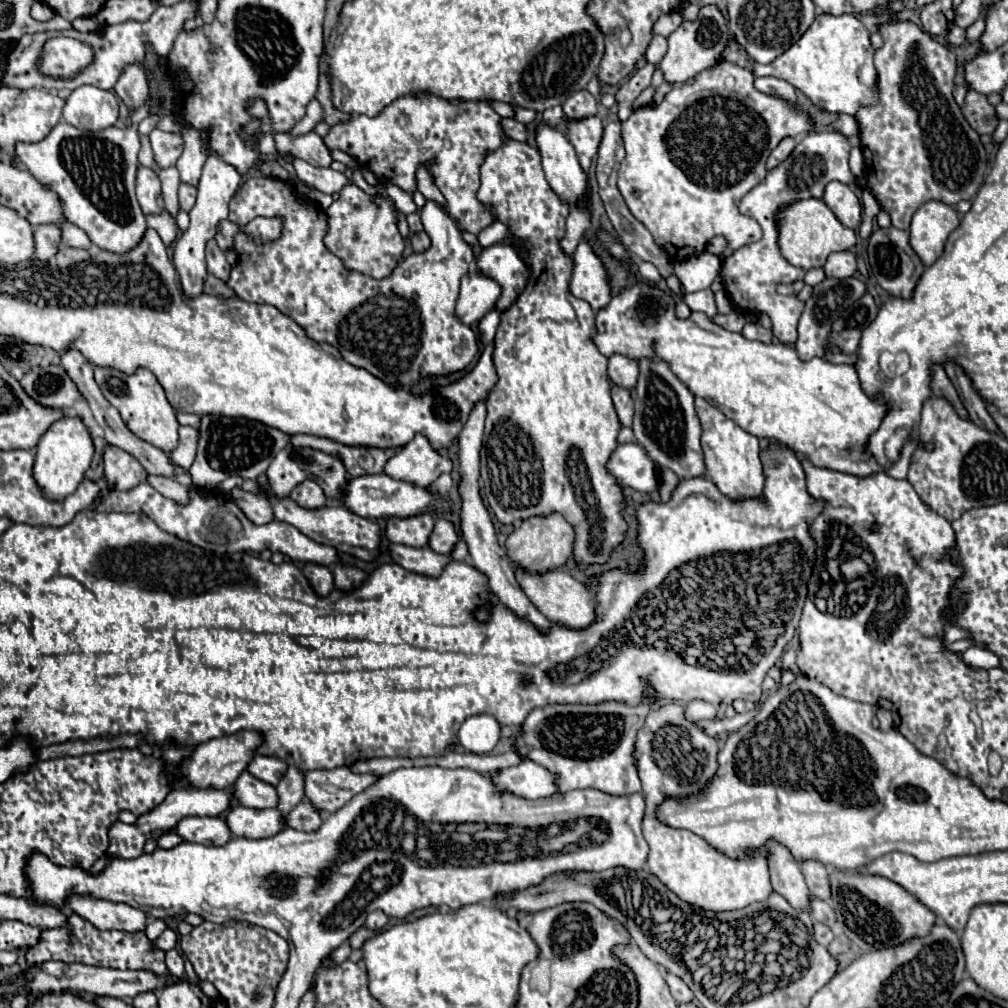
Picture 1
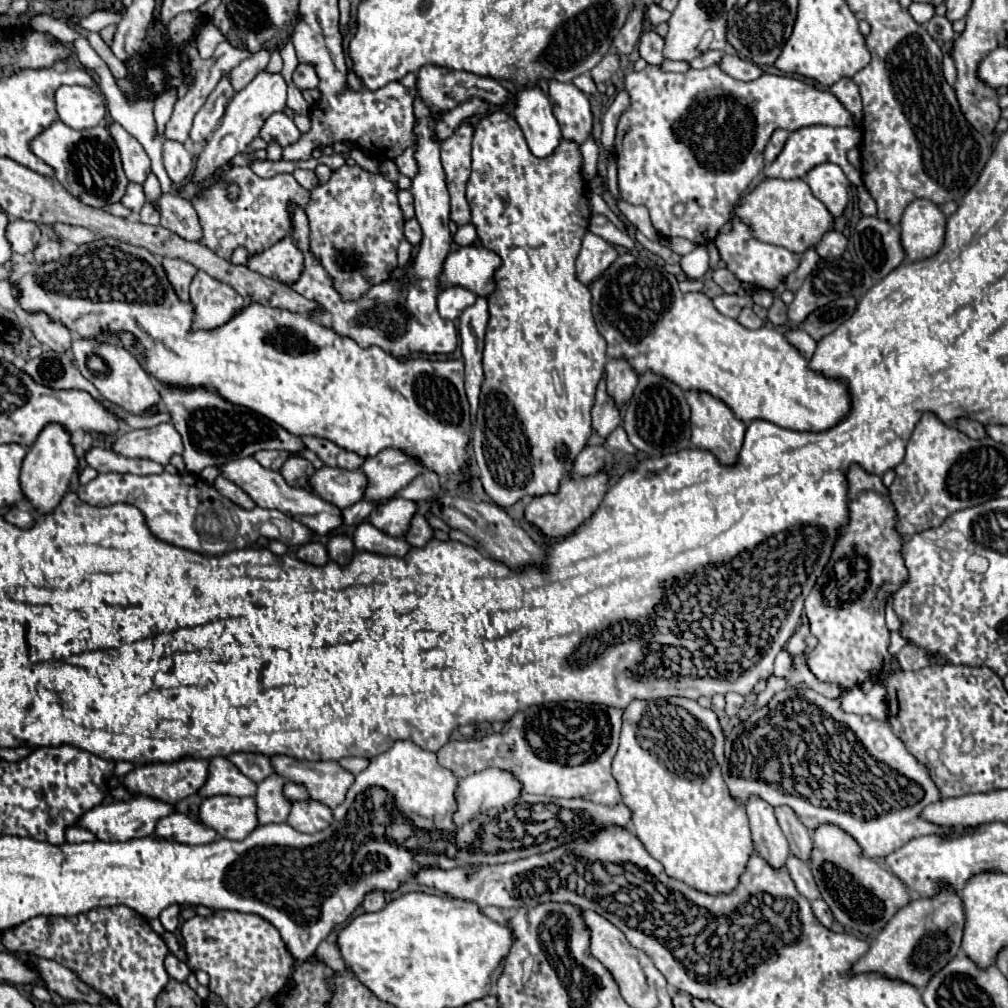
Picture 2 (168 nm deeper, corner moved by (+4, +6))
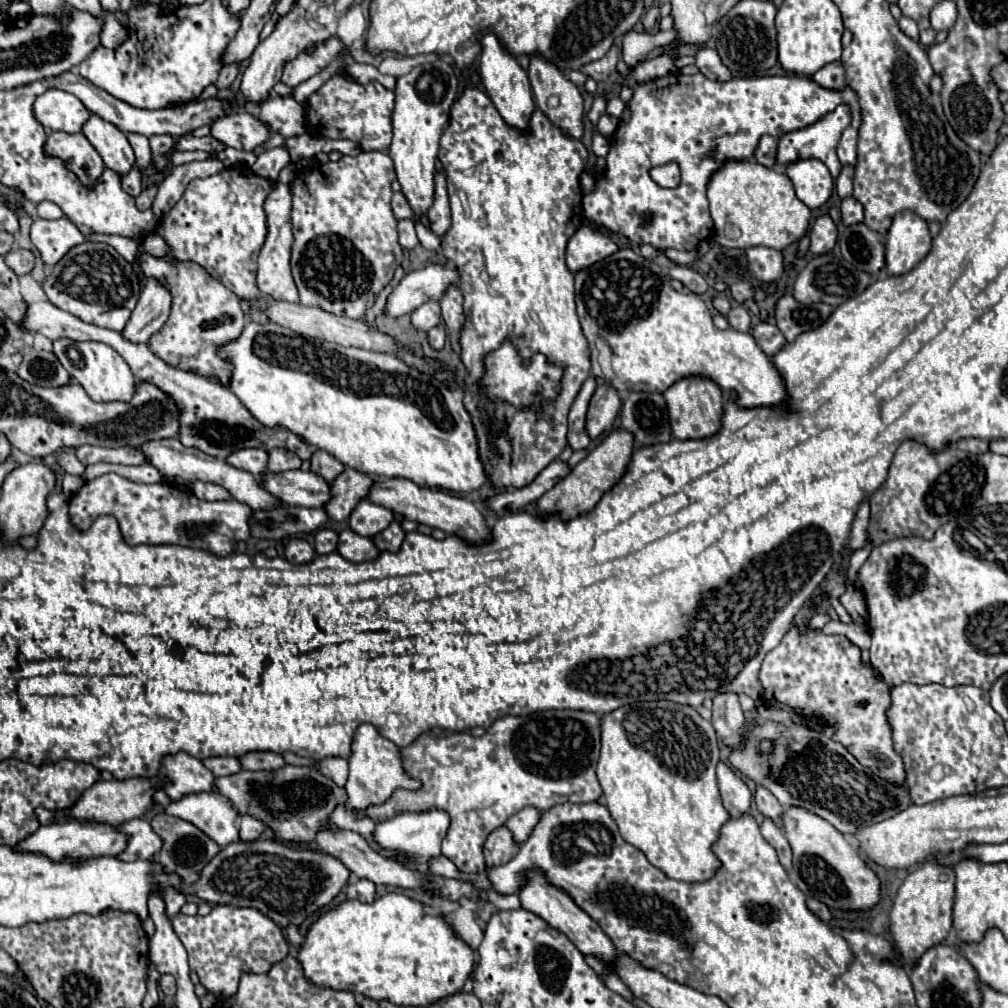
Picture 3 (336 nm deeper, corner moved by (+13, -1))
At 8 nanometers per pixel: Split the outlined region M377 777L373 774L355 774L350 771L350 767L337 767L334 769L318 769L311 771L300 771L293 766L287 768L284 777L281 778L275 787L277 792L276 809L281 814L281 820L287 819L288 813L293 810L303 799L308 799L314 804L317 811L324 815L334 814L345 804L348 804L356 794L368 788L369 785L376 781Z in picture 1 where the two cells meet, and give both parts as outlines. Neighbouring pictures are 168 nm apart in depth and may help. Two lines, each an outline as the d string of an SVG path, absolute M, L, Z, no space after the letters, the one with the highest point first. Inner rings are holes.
M289 766L275 789L277 792L276 809L281 814L281 820L285 821L288 813L305 799L303 771Z
M350 767L303 771L303 775L305 799L324 815L334 814L377 780L373 774L355 774Z

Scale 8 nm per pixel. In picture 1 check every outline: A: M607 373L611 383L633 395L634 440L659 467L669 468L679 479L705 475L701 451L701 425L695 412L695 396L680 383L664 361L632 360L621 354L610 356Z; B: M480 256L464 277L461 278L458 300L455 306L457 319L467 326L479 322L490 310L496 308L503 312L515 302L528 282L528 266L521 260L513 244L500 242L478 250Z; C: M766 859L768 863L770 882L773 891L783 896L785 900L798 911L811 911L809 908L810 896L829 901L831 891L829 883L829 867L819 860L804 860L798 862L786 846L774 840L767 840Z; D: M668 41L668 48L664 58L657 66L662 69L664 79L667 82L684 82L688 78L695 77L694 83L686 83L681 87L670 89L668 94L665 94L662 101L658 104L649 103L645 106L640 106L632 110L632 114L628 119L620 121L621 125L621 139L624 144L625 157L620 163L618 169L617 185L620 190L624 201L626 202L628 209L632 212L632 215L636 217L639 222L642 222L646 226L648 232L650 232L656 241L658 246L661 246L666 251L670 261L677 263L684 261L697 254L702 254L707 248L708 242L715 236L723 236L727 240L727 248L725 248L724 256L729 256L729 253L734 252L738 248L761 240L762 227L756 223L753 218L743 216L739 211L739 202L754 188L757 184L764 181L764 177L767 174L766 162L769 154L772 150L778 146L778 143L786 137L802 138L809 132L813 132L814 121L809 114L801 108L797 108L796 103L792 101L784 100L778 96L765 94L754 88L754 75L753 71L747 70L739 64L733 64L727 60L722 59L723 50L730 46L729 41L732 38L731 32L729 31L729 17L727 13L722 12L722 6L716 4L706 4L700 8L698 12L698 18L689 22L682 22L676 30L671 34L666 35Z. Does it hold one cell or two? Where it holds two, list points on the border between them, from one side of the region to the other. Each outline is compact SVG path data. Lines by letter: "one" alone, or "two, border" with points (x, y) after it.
A: two, border (638, 361), (638, 376), (632, 391)
B: two, border (472, 265), (481, 273), (491, 277), (499, 285), (500, 292), (495, 302), (495, 307)
C: two, border (799, 862), (800, 871), (807, 885), (807, 890), (811, 895)
D: two, border (721, 59), (710, 67), (703, 69), (695, 77)

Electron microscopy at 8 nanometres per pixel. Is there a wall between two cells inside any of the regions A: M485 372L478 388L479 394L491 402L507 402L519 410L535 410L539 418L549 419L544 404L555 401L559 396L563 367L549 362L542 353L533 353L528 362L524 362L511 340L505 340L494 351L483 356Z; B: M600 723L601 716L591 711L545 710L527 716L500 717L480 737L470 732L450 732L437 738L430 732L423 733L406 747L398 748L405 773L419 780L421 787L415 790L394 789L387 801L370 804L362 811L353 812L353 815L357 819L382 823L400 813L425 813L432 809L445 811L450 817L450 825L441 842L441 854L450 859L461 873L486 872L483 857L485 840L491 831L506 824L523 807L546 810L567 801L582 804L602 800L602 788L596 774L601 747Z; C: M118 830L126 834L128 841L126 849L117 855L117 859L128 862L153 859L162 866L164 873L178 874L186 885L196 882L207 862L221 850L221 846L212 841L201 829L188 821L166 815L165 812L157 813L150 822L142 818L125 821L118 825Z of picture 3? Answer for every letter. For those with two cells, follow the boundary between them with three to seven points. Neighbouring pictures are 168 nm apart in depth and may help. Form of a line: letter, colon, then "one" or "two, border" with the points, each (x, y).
A: one
B: one
C: two, border (150, 822), (150, 827), (161, 839), (161, 847), (153, 858)

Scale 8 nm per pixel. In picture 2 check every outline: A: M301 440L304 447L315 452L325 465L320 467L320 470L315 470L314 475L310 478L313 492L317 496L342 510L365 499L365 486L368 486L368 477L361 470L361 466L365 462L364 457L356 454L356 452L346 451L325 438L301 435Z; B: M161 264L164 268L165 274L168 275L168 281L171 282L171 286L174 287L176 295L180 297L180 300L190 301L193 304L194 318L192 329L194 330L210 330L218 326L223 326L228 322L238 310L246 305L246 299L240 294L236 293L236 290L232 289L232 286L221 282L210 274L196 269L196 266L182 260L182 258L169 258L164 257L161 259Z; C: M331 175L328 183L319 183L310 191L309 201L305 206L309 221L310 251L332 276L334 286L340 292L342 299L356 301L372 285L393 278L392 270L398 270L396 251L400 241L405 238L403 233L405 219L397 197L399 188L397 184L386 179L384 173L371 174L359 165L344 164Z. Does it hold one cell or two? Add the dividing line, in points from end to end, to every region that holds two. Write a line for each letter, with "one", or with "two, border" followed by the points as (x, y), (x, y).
A: two, border (325, 465), (350, 470), (360, 469)
B: two, border (199, 271), (191, 279), (188, 287), (190, 300)
C: one

